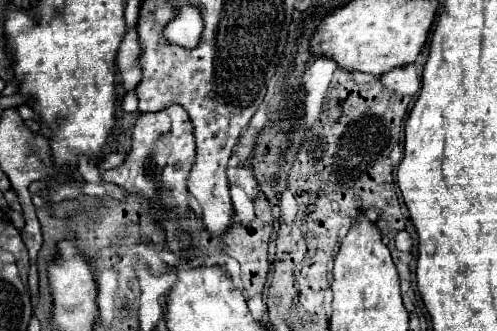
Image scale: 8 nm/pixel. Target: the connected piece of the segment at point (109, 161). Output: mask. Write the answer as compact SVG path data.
M109 153L107 157L103 157L103 161L99 163L99 169L111 169L111 167L119 167L125 161L125 153Z

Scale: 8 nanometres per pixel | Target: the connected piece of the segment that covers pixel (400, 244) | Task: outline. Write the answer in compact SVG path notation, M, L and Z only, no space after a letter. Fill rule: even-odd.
M397 231L395 233L395 247L399 251L411 251L413 247L413 237L407 231Z

